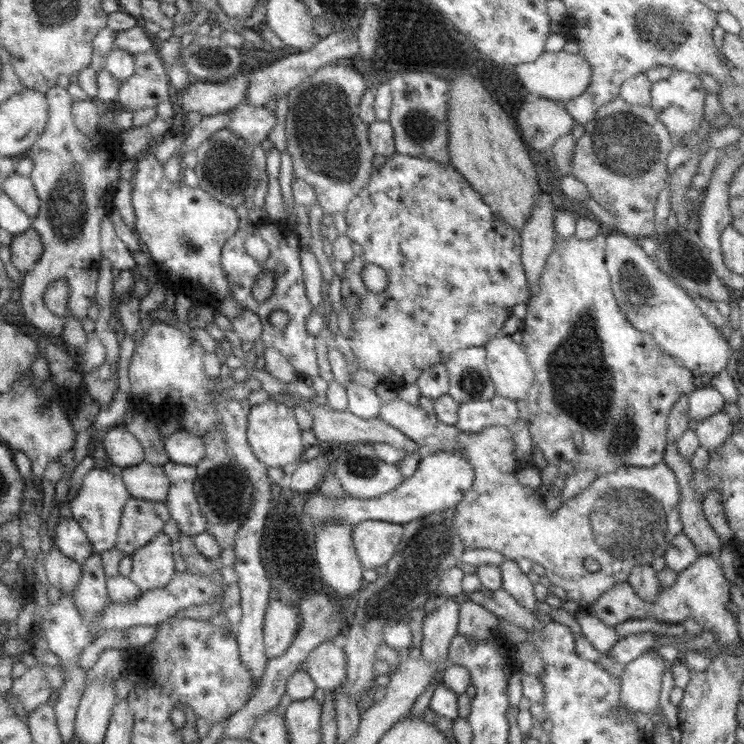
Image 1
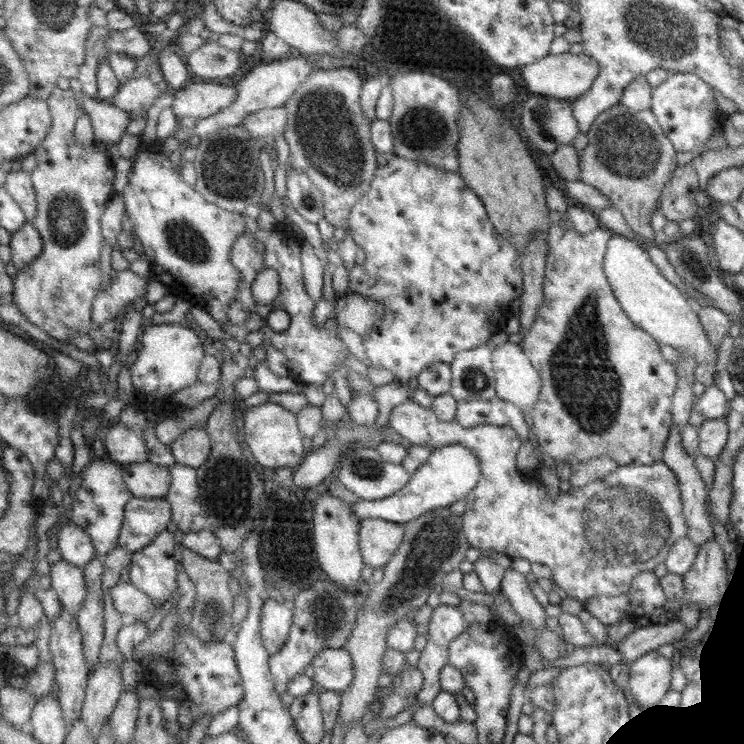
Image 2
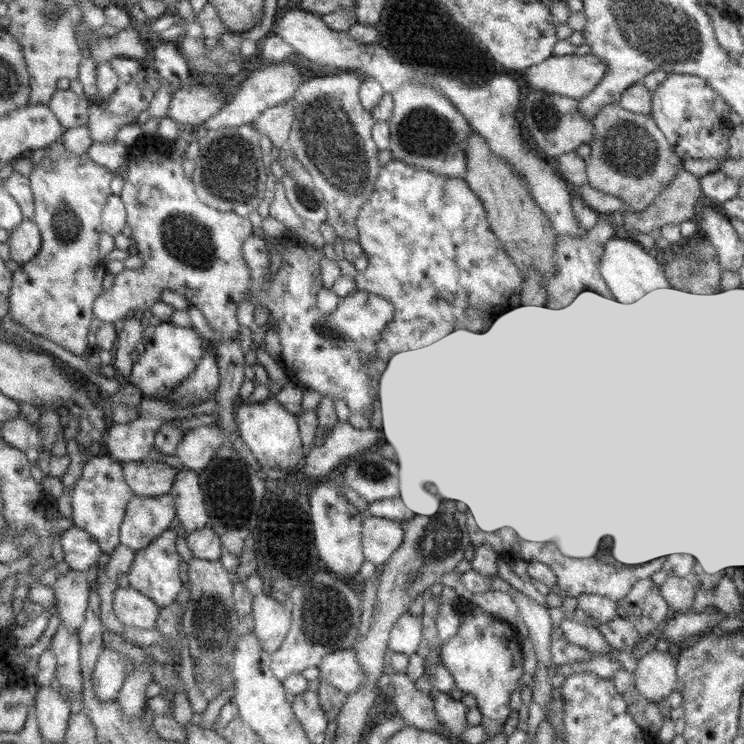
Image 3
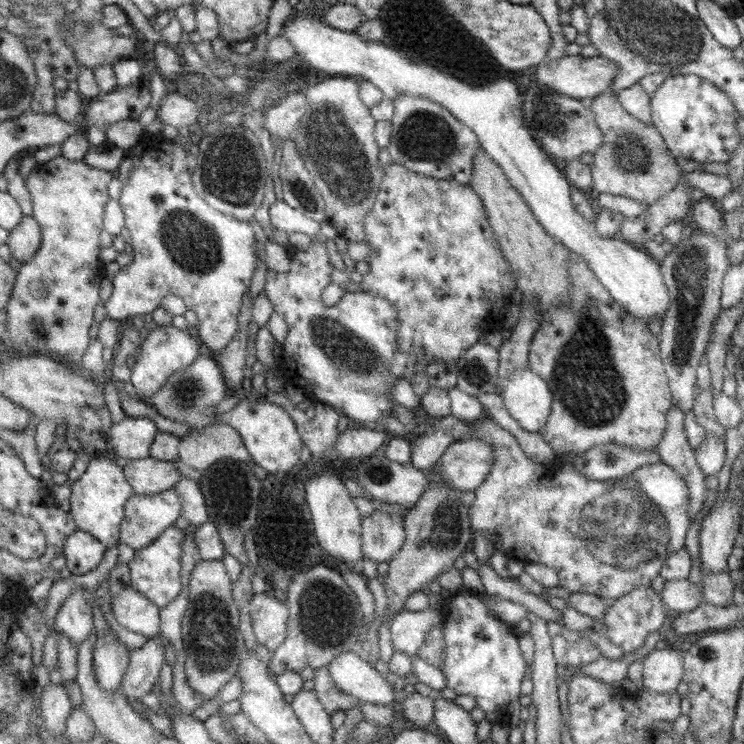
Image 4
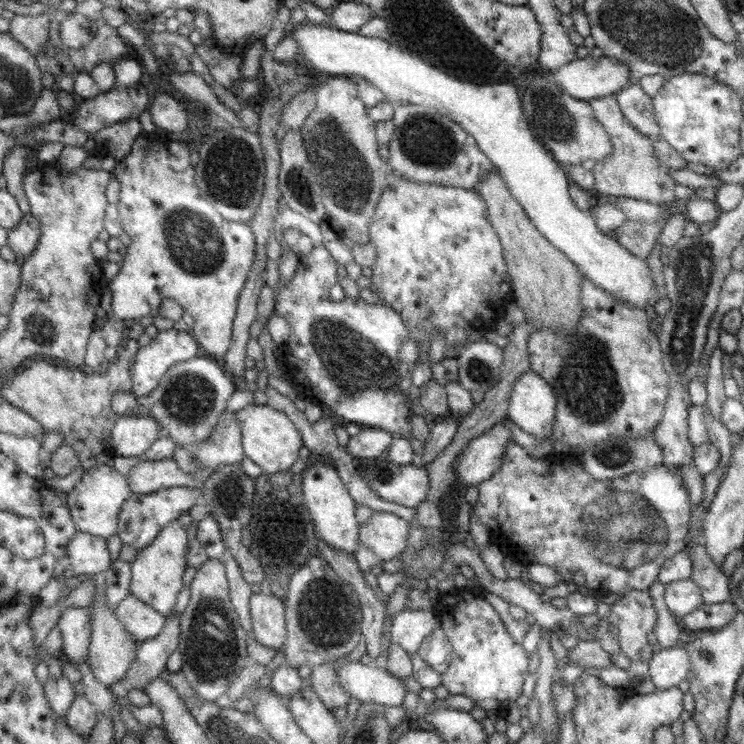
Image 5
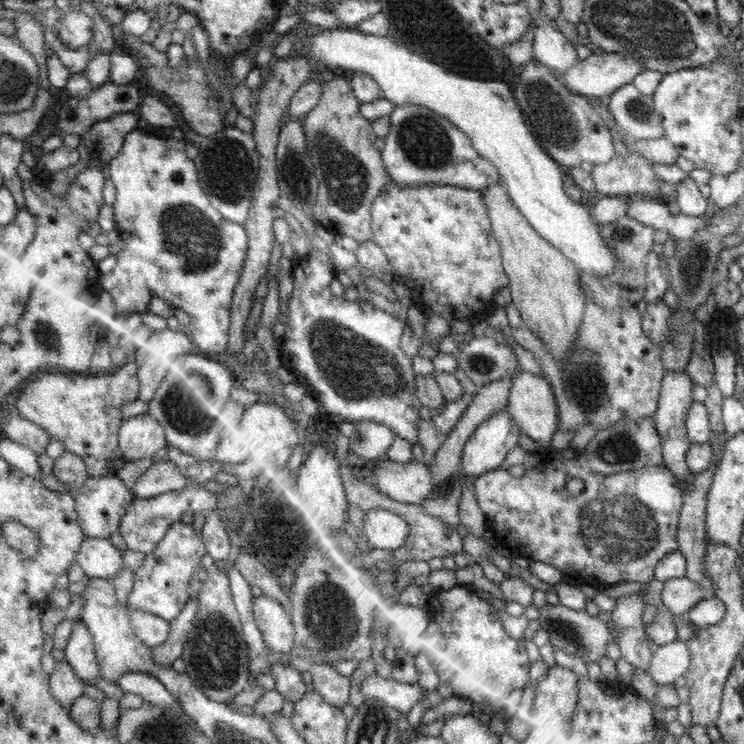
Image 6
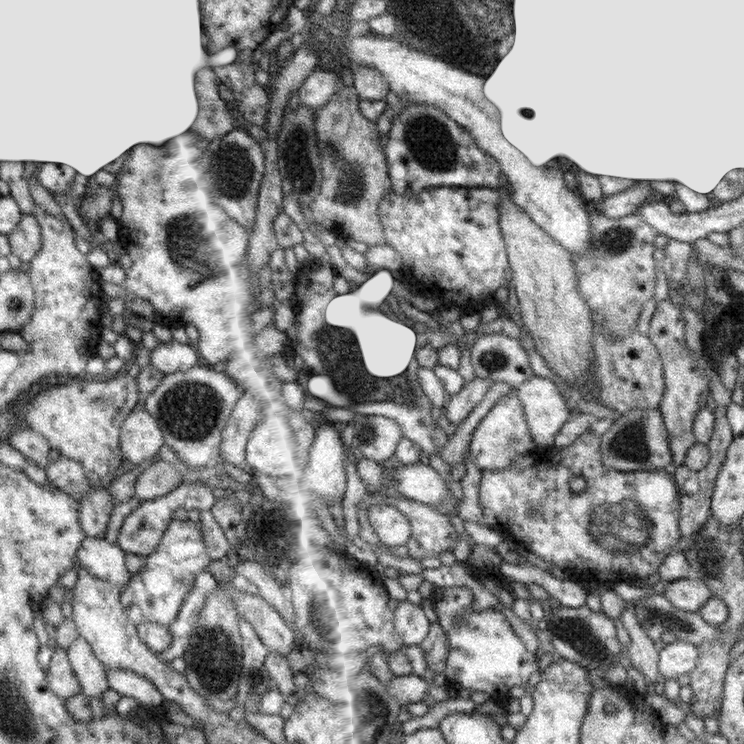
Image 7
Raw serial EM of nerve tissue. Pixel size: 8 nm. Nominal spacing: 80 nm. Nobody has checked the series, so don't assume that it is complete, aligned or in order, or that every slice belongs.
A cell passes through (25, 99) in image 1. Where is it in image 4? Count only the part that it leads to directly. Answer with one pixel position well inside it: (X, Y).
(3, 141)

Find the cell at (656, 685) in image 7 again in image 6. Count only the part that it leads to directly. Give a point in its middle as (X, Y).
(634, 645)

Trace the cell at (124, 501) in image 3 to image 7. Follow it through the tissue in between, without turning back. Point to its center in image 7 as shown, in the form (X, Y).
(96, 510)

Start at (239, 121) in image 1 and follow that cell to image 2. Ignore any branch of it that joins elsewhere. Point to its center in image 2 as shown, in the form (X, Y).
(267, 122)

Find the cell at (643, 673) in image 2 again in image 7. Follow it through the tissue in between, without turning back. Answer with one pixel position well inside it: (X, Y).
(677, 660)

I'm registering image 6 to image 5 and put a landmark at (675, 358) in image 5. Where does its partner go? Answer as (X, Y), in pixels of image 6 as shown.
(671, 354)

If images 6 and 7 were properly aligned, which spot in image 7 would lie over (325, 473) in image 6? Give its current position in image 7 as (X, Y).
(327, 472)

